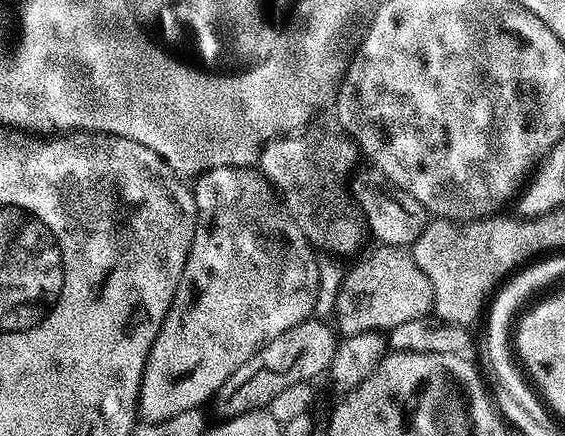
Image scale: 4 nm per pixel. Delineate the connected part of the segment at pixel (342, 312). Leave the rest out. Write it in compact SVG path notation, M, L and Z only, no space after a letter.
M378 245L363 261L357 261L353 262L355 265L347 271L346 278L339 283L338 294L334 297L334 317L338 320L336 329L339 334L389 331L400 323L408 323L412 319L431 316L434 308L432 283L428 283L428 275L424 275L424 271L420 271L410 249Z

